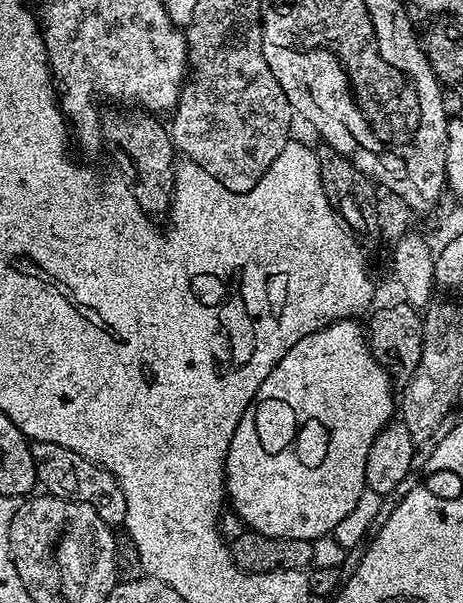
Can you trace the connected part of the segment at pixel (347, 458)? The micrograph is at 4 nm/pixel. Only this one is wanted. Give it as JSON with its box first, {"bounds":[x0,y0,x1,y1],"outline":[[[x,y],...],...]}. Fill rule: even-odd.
{"bounds":[225,319,395,541],"outline":[[[340,319],[338,323],[332,323],[329,327],[319,329],[303,341],[299,341],[279,361],[275,369],[263,381],[256,399],[239,421],[235,429],[235,437],[231,437],[231,445],[227,449],[225,458],[225,493],[228,506],[233,506],[233,511],[245,522],[244,526],[250,531],[258,531],[267,537],[283,537],[284,539],[307,539],[318,541],[324,537],[332,536],[335,525],[355,509],[355,501],[367,490],[365,485],[365,466],[367,465],[367,453],[371,453],[371,445],[380,431],[387,426],[395,415],[395,387],[391,382],[391,375],[386,368],[381,366],[379,360],[371,353],[369,341],[362,324],[353,319]]]}

